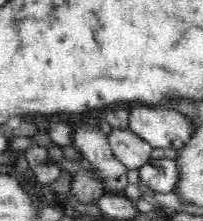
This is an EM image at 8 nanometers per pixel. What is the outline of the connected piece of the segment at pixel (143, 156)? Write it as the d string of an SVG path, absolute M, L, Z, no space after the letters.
M129 128L112 129L107 137L115 158L129 169L139 169L151 159L151 145Z

